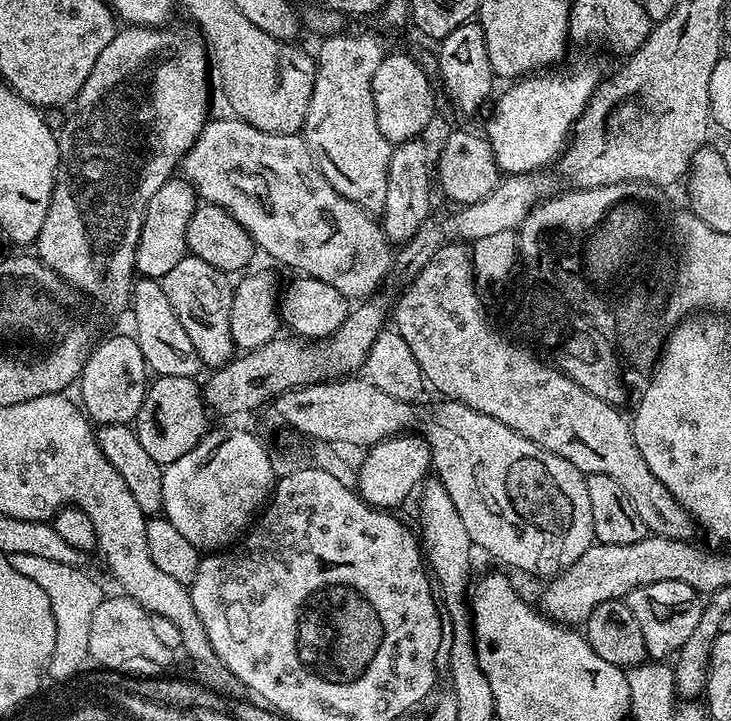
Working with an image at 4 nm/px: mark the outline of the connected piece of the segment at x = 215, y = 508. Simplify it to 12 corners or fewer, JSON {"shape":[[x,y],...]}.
{"shape":[[213,427],[164,468],[163,515],[224,550],[271,497],[269,449]]}

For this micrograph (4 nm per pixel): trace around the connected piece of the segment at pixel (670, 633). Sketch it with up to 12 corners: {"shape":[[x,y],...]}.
{"shape":[[673,580],[638,586],[626,603],[649,657],[675,657],[704,609]]}

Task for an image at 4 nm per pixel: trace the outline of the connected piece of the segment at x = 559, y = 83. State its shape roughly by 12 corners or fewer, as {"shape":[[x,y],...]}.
{"shape":[[582,64],[515,88],[487,139],[501,173],[559,161],[603,79]]}

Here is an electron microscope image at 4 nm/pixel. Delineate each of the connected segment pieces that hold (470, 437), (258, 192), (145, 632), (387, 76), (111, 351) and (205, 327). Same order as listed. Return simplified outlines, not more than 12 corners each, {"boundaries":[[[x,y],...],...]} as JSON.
{"boundaries":[[[366,379],[292,388],[301,437],[364,449],[418,430],[466,534],[560,576],[596,539],[585,473],[445,399]],[[209,119],[182,176],[345,301],[393,245],[303,135]],[[123,594],[90,622],[88,655],[107,671],[156,678],[173,649]],[[389,51],[374,74],[389,144],[425,135],[436,96],[423,66]],[[135,335],[108,336],[80,372],[97,425],[131,425],[150,383]],[[186,254],[162,281],[204,366],[234,356],[229,277]]]}

